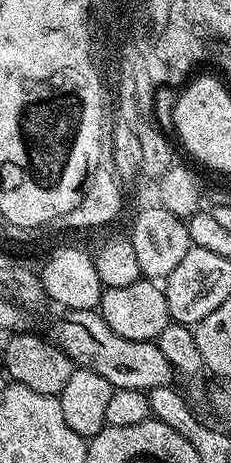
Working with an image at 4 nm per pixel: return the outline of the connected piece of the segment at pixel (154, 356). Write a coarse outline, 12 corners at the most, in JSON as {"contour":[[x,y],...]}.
{"contour":[[99,311],[63,313],[50,339],[113,389],[172,384],[150,340],[114,334]]}

